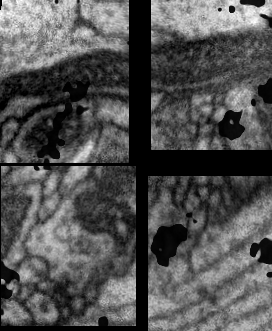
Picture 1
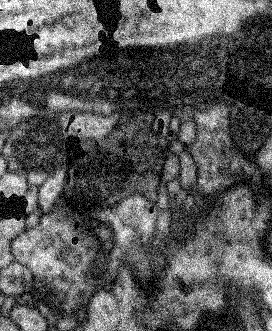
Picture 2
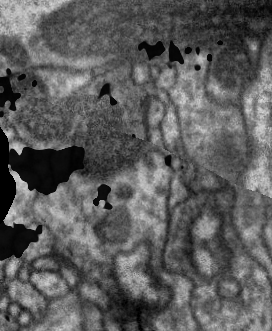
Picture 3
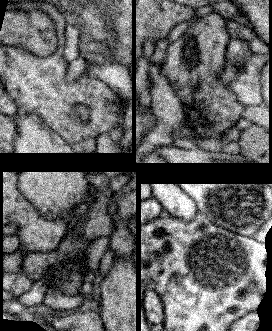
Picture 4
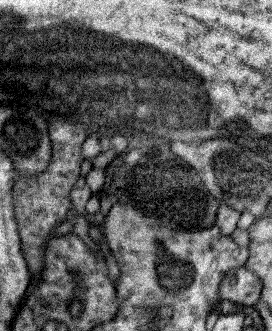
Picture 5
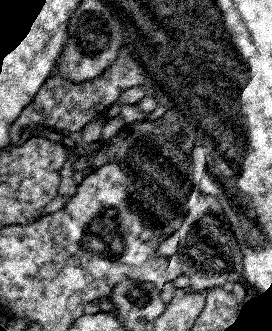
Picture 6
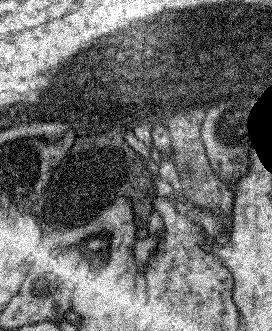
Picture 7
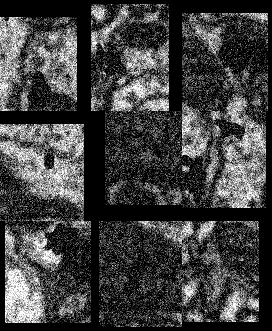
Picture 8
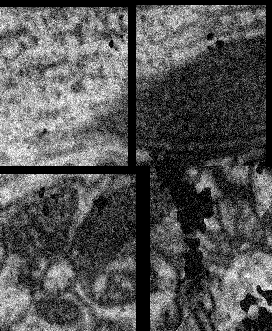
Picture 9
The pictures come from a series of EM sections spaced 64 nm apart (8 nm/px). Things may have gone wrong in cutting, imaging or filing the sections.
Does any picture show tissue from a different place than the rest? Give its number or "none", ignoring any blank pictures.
4

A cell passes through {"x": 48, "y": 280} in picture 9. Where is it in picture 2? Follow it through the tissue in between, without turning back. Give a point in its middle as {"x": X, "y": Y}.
{"x": 49, "y": 193}

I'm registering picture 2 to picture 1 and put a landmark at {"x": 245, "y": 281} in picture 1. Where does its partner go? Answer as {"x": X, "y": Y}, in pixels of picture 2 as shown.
{"x": 212, "y": 265}

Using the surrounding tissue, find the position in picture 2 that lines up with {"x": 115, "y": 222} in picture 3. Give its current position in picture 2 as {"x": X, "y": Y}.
{"x": 98, "y": 266}

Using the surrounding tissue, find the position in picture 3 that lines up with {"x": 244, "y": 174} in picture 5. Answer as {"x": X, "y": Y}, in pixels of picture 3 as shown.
{"x": 42, "y": 122}

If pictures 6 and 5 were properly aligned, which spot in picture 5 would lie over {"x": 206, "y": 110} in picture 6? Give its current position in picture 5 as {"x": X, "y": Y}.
{"x": 157, "y": 117}

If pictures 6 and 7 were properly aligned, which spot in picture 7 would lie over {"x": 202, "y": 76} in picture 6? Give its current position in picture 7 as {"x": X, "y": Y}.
{"x": 125, "y": 70}

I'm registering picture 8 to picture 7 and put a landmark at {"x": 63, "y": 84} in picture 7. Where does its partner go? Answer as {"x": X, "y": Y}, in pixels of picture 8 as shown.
{"x": 12, "y": 182}

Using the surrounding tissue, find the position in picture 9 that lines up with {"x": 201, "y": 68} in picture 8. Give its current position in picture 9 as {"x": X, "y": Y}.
{"x": 99, "y": 220}

